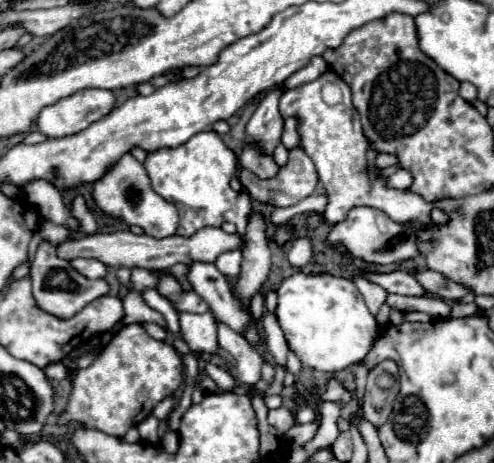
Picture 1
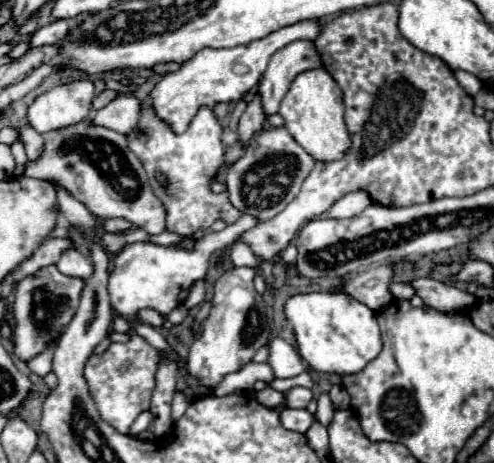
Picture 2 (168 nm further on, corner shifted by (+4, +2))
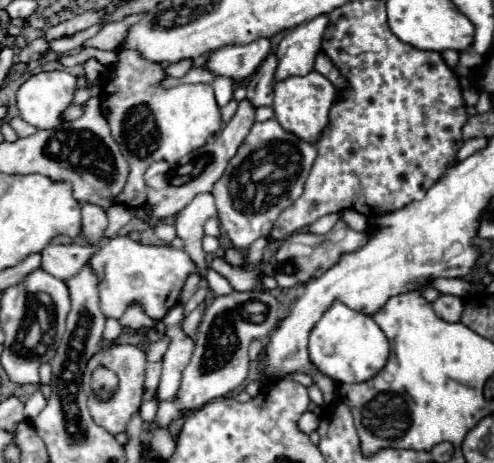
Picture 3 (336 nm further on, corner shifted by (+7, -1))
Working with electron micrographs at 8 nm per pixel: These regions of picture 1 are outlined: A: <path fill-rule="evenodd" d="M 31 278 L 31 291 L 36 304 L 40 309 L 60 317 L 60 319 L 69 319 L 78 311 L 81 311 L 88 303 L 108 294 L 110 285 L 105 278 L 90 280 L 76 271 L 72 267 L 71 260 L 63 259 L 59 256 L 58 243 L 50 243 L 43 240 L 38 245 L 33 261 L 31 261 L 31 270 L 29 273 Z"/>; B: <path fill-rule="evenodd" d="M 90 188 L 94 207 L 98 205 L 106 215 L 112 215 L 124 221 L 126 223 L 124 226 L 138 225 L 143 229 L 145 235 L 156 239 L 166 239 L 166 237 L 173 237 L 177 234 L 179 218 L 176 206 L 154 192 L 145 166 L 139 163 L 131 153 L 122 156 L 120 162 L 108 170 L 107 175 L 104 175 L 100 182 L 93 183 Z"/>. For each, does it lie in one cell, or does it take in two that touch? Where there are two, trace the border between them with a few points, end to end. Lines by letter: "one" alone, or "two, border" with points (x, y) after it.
A: one
B: one

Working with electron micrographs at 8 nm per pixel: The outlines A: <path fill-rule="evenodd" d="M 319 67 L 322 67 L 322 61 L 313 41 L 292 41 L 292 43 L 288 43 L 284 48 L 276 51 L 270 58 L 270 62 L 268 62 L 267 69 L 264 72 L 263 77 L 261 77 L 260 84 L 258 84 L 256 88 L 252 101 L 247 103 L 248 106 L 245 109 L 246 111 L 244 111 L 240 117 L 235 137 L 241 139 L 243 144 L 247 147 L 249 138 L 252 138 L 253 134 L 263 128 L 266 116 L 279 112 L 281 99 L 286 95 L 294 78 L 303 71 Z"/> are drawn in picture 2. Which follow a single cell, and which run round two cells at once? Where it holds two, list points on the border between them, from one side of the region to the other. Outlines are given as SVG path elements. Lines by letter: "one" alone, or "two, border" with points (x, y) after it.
A: two, border (256, 90), (262, 101), (263, 110), (267, 114)

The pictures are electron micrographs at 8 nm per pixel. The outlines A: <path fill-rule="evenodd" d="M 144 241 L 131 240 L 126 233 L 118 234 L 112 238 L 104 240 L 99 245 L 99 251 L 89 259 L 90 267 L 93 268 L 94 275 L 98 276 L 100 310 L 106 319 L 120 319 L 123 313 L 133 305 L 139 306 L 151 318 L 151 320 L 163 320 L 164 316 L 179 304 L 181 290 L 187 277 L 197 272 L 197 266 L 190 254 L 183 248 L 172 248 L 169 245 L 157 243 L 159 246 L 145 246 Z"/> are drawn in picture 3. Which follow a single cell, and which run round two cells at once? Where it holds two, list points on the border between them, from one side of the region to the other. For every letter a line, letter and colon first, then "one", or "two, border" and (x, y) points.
A: one

